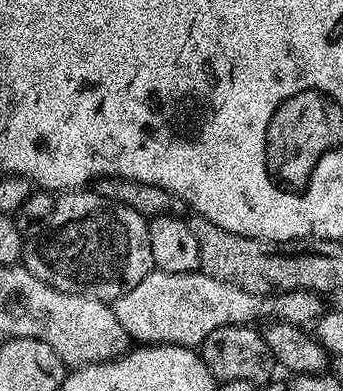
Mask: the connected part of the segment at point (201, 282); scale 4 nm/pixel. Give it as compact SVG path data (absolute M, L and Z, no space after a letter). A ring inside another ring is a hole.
M152 269L130 292L116 299L118 324L140 344L199 347L210 332L227 326L260 324L265 320L307 327L325 313L326 305L315 290L287 290L281 294L251 294L203 272L183 274Z

